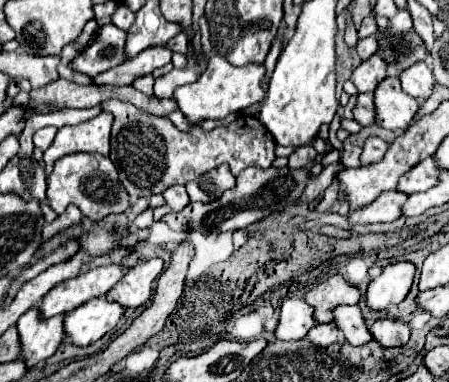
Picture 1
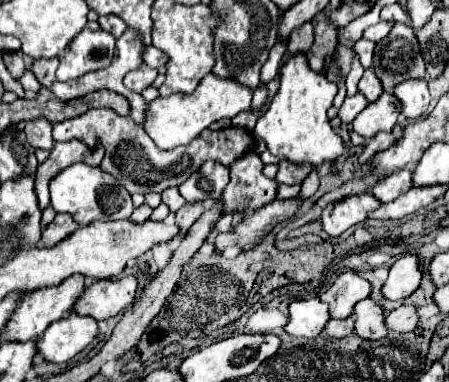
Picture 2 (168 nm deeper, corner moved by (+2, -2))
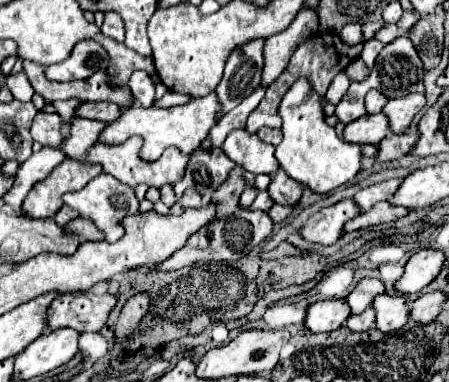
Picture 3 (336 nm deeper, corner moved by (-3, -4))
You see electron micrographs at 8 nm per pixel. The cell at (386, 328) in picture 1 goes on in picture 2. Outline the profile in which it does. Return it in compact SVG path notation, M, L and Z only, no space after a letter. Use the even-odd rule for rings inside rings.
M401 306L401 308L387 314L385 324L389 330L399 332L399 334L413 332L417 326L417 310L413 306Z

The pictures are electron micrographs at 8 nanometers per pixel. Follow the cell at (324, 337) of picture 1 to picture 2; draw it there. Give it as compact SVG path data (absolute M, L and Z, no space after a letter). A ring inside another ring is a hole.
M351 316L349 318L343 318L343 320L329 320L327 326L323 328L321 336L325 338L347 338L353 334L353 320Z

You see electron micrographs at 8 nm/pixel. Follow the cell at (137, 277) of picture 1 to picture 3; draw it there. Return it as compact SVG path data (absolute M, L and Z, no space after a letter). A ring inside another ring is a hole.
M76 292L62 294L52 300L46 312L46 330L72 328L80 334L98 332L104 328L110 310L116 304L116 296Z

